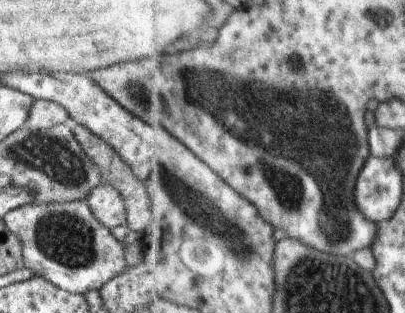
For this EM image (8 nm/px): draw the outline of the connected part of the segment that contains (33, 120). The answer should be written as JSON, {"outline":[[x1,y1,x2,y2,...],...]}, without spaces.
{"outline":[[36,99,30,107,24,127,30,130,48,130,59,124,70,123,70,117,58,103]]}

